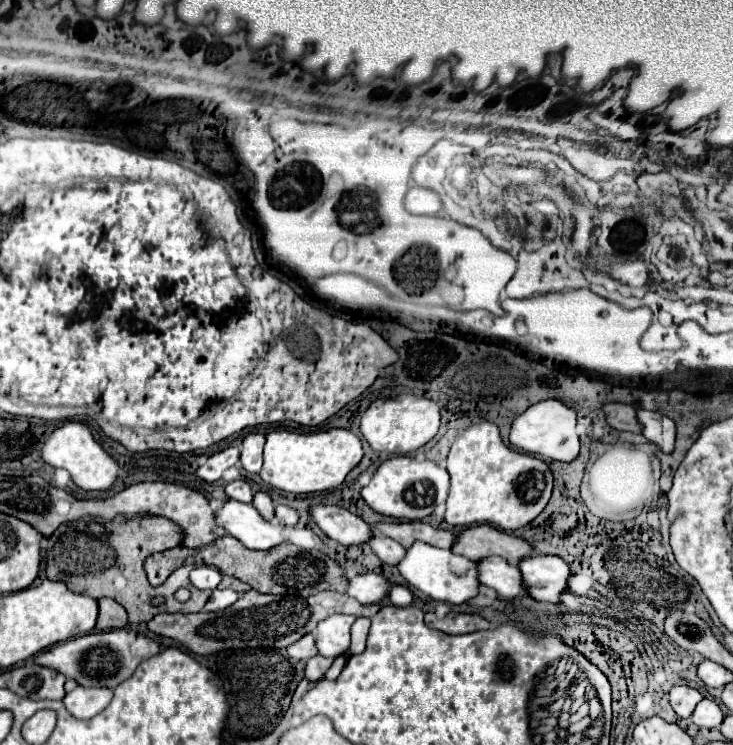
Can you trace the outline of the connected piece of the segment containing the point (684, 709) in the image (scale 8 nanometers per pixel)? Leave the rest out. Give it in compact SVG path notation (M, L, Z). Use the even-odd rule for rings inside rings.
M682 685L682 687L670 689L670 705L676 711L676 715L682 719L688 719L692 715L692 711L694 711L696 703L700 703L700 699L702 699L700 691L696 691L692 687Z

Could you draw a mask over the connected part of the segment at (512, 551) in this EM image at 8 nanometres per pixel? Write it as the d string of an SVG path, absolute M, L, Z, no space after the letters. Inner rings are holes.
M476 525L460 533L452 551L472 561L482 561L490 555L500 555L510 563L520 563L522 559L532 555L532 545L522 537L508 535L488 525Z

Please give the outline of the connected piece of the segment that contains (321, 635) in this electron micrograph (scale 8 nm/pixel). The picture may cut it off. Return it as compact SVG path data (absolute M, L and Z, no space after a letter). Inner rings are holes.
M332 615L320 621L314 631L318 653L330 659L344 655L350 647L350 627L354 621L354 615Z

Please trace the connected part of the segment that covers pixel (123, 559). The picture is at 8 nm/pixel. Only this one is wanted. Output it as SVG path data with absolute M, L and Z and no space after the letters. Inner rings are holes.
M88 519L60 525L54 531L54 535L48 537L46 577L52 581L66 583L66 587L74 593L88 595L92 599L110 597L118 601L128 611L128 619L132 625L148 623L158 613L198 613L204 609L204 603L208 601L212 591L198 591L190 583L189 573L195 565L191 565L190 568L184 566L178 568L160 587L150 587L144 575L144 559L148 555L172 549L180 543L182 535L178 527L172 527L168 519L136 519L132 523L116 519L114 523L102 523L102 525L104 533L100 535L88 531ZM180 587L186 587L192 593L192 597L186 603L178 603L174 599L174 593ZM156 595L162 595L166 603L160 607L152 607L150 601Z

